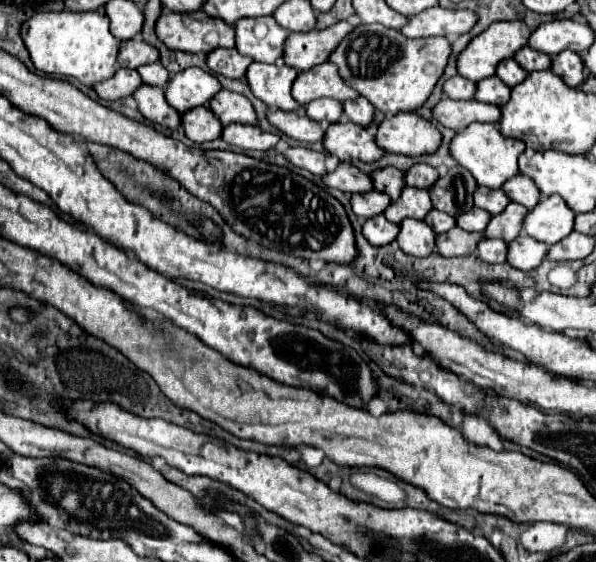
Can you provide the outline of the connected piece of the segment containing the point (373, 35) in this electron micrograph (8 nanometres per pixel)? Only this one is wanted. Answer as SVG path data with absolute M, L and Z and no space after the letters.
M359 25L329 57L349 87L367 97L377 111L387 115L417 113L433 93L451 57L451 43L441 39L409 39L401 31L381 25Z

